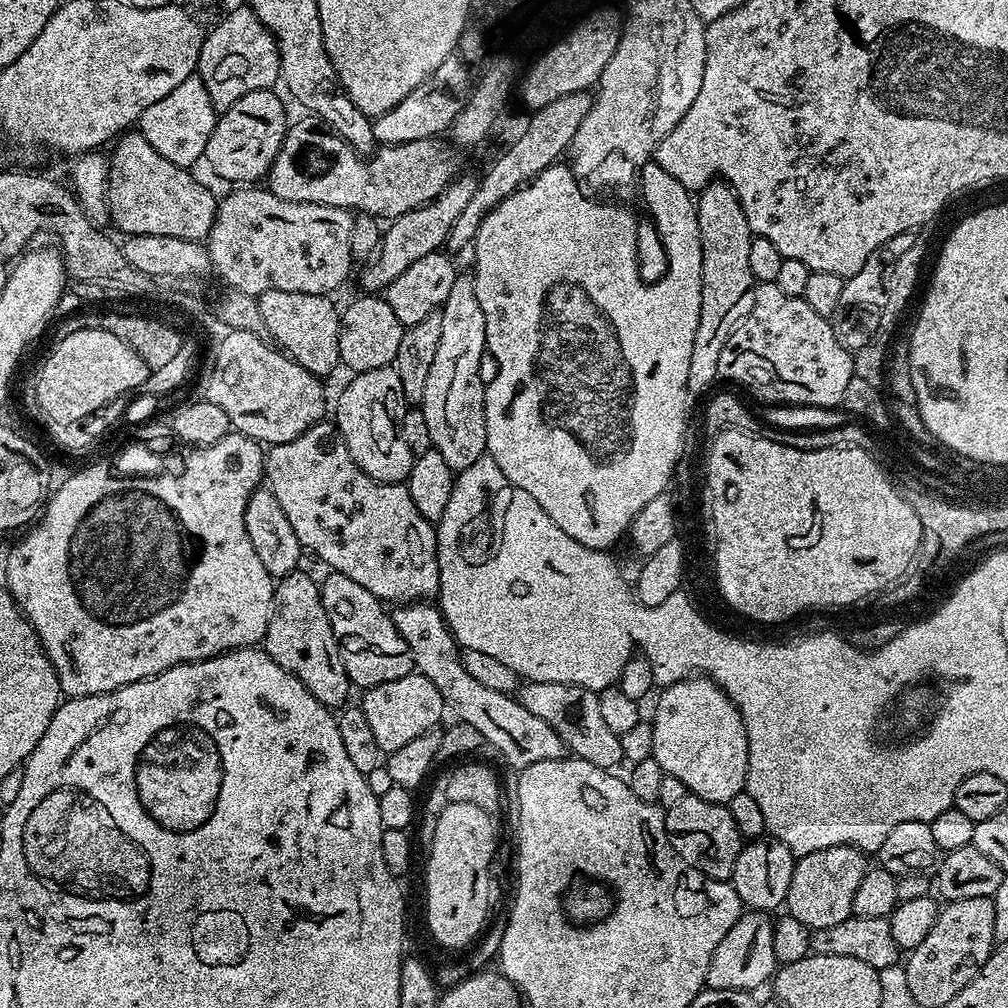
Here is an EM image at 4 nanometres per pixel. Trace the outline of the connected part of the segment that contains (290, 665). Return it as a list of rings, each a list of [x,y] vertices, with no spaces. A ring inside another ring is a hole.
[[[297,570],[275,581],[272,613],[262,647],[267,656],[274,658],[282,670],[294,674],[294,678],[298,678],[298,682],[302,682],[302,686],[306,686],[306,690],[327,708],[336,710],[349,703],[350,685],[340,657],[342,645],[330,626],[330,618],[326,618],[317,577]]]

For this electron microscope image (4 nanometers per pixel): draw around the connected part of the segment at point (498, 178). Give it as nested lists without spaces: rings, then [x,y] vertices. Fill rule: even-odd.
[[[588,92],[570,94],[566,98],[558,98],[558,102],[550,102],[550,106],[535,109],[524,128],[524,133],[489,166],[476,182],[476,189],[470,197],[470,203],[462,209],[462,214],[454,222],[448,235],[447,251],[460,252],[471,245],[476,239],[480,223],[510,194],[514,194],[532,180],[542,170],[552,167],[561,159],[560,155],[567,153],[572,147],[574,134],[578,134],[578,126],[582,126],[582,118],[590,114],[593,97]]]

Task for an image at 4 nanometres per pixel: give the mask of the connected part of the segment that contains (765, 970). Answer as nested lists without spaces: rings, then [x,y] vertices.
[[[755,910],[741,911],[738,922],[730,926],[726,938],[718,942],[718,950],[714,950],[714,958],[710,958],[710,970],[706,981],[707,987],[714,990],[757,990],[773,979],[778,967],[774,954],[774,920],[767,912]]]

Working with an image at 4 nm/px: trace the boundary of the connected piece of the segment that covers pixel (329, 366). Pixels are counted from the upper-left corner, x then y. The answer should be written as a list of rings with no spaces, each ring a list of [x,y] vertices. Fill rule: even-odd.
[[[266,290],[258,299],[262,310],[262,322],[266,322],[269,337],[296,360],[298,366],[321,378],[327,378],[338,368],[338,334],[342,312],[339,307],[336,309],[331,295],[298,294],[294,290]]]

